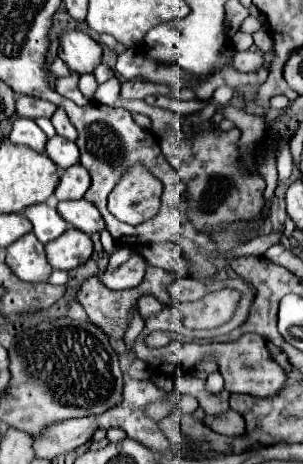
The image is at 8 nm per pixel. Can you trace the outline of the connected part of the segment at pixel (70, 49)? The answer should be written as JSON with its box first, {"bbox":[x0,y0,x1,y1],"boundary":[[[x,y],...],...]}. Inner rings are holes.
{"bbox":[58,30,102,74],"boundary":[[[70,30],[60,36],[58,56],[78,74],[92,74],[102,62],[102,46],[80,30]]]}

